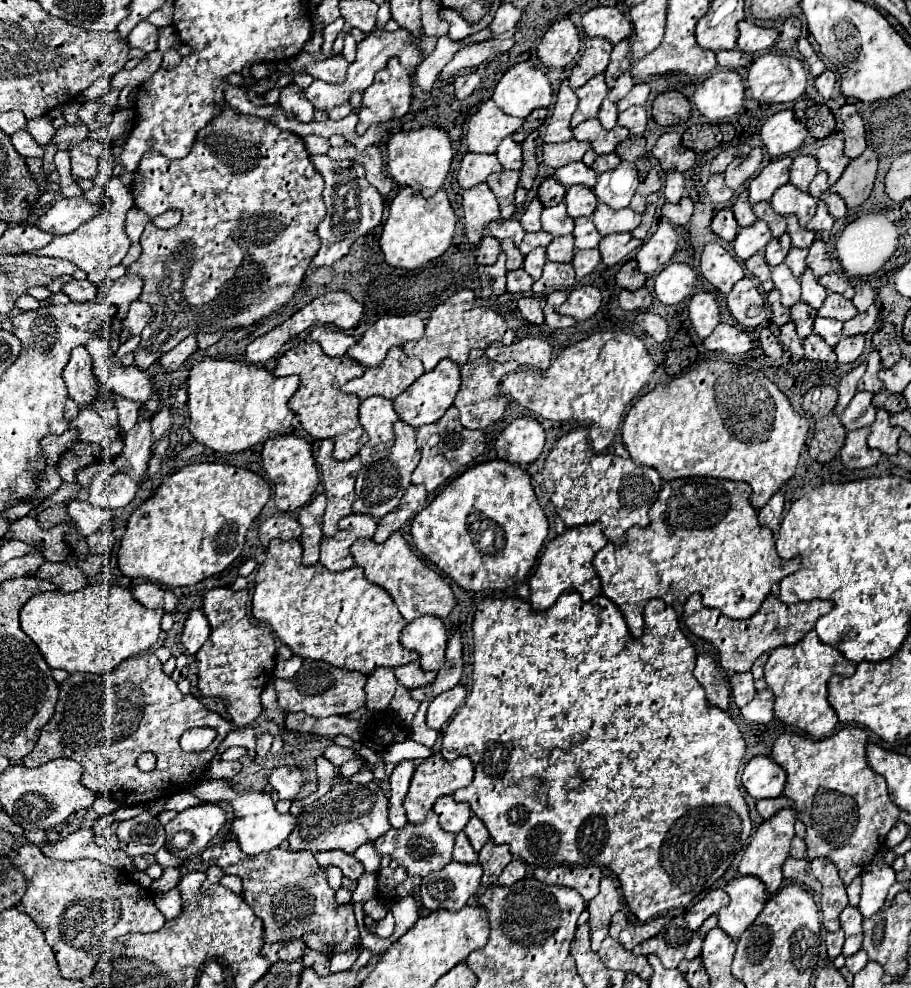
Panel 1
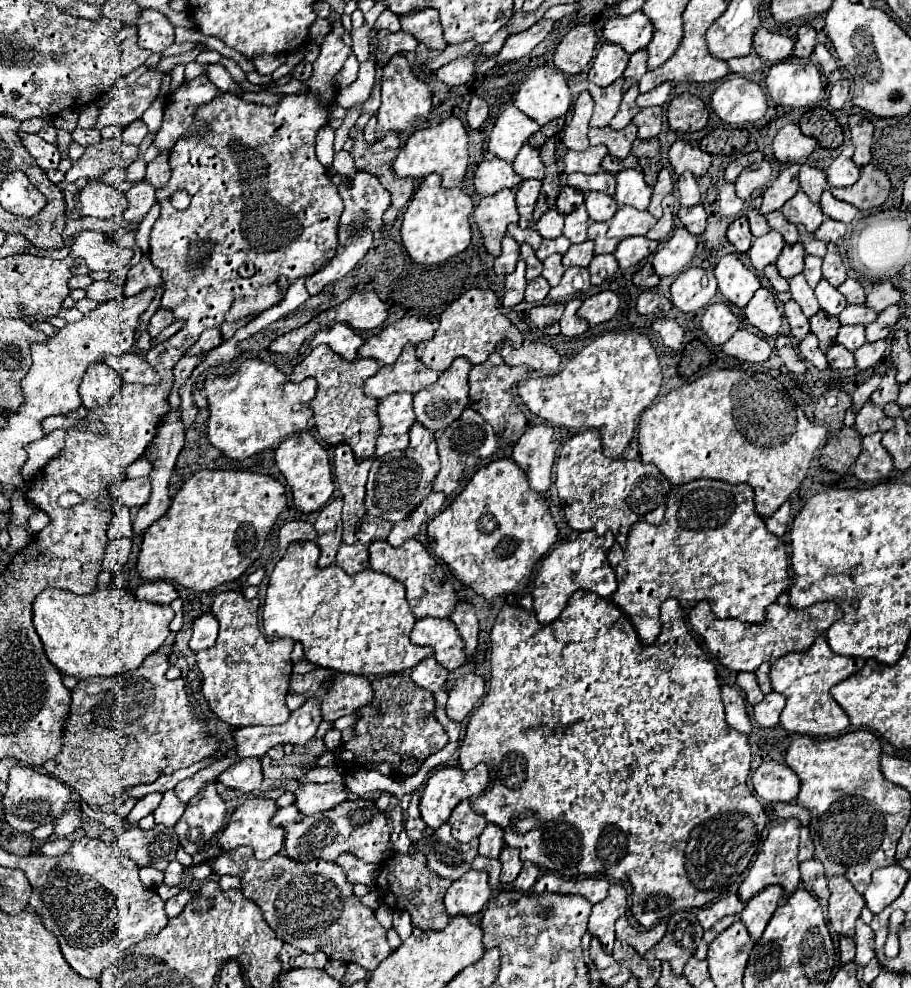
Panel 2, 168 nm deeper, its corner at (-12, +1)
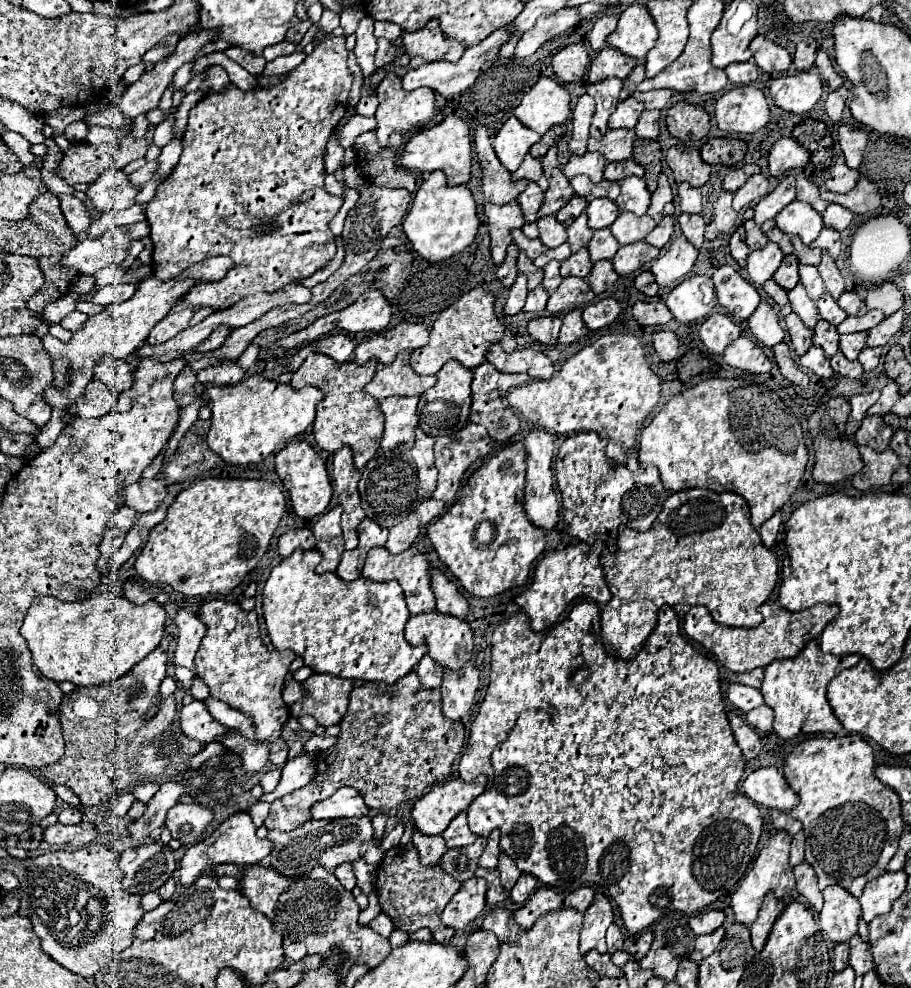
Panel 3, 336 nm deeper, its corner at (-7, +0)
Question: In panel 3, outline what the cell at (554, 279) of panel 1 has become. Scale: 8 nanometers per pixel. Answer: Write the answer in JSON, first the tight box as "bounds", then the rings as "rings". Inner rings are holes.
{"bounds":[543,276,595,316],"rings":[[[569,276],[569,278],[563,278],[561,286],[549,296],[549,302],[547,302],[547,308],[543,314],[557,316],[557,314],[563,314],[563,310],[587,306],[593,298],[595,298],[595,294],[585,278]]]}

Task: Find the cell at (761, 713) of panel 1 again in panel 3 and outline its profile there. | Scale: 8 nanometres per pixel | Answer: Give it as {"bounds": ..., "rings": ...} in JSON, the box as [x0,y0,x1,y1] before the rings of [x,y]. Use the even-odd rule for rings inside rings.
{"bounds":[745,704,773,732],"rings":[[[767,704],[759,706],[759,708],[753,708],[745,714],[745,720],[749,726],[757,728],[759,732],[769,732],[771,726],[773,726],[773,710],[767,708]]]}

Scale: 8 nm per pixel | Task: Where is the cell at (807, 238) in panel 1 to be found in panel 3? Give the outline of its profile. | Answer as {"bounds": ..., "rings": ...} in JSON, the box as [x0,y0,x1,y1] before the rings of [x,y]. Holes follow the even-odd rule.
{"bounds":[791,236,821,266],"rings":[[[793,236],[791,242],[793,242],[793,250],[795,250],[795,254],[797,254],[797,258],[799,258],[801,264],[813,264],[813,266],[819,264],[819,260],[821,260],[821,250],[819,250],[819,248],[809,248],[809,246],[805,246],[805,244],[799,240],[799,236]]]}

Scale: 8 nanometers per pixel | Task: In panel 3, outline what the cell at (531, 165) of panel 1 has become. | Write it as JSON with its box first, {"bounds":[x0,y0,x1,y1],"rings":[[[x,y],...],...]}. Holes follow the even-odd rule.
{"bounds":[537,146,573,218],"rings":[[[551,146],[551,148],[547,150],[547,154],[541,158],[541,164],[543,164],[545,178],[549,180],[549,188],[547,188],[547,192],[545,192],[543,206],[541,206],[539,212],[537,212],[539,218],[549,216],[549,214],[557,214],[557,212],[569,202],[569,198],[573,196],[571,186],[569,186],[569,180],[565,178],[565,174],[563,174],[561,168],[559,168],[557,148],[555,148],[555,146]]]}

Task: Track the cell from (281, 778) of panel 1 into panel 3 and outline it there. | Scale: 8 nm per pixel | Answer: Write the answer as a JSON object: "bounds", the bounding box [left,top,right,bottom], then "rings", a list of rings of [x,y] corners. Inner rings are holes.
{"bounds":[311,786,369,818],"rings":[[[343,786],[333,796],[319,800],[311,806],[311,818],[341,818],[341,816],[367,816],[369,808],[365,806],[361,794],[355,788]]]}

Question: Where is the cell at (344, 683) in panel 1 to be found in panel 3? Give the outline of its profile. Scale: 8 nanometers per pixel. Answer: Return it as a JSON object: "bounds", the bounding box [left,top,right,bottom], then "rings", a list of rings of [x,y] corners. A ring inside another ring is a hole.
{"bounds":[291,674,353,728],"rings":[[[311,674],[303,682],[303,688],[307,690],[307,696],[291,706],[291,714],[295,718],[311,714],[319,726],[327,728],[337,724],[347,712],[353,682],[349,678],[335,678],[331,674]]]}

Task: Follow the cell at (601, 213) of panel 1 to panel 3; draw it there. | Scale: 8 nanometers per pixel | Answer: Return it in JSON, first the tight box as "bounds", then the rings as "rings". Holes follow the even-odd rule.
{"bounds":[609,212,655,244],"rings":[[[619,212],[617,220],[609,226],[611,234],[619,244],[631,244],[643,240],[655,228],[655,220],[651,216],[635,216],[631,212]]]}

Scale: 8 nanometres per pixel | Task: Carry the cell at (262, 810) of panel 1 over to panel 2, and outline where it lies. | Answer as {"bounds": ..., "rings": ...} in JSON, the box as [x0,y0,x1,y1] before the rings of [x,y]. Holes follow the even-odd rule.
{"bounds":[218,797,284,859],"rings":[[[252,797],[246,799],[230,817],[230,823],[226,825],[226,829],[222,831],[220,839],[218,839],[218,847],[222,851],[232,851],[240,845],[248,845],[254,849],[256,859],[270,859],[272,855],[280,853],[284,847],[284,829],[280,827],[272,827],[270,825],[270,817],[276,811],[276,803],[272,799],[262,799],[262,797]]]}

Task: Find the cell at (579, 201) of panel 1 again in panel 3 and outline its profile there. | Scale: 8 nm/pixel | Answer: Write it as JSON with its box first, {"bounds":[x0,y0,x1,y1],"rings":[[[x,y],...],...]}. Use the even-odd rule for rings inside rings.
{"bounds":[587,198,619,230],"rings":[[[595,198],[587,204],[587,216],[589,216],[589,226],[593,230],[597,228],[607,228],[615,222],[615,218],[619,216],[619,208],[615,202],[607,200],[607,198]]]}

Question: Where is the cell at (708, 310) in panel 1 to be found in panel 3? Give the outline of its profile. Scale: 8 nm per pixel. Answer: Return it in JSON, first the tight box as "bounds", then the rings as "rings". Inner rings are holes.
{"bounds":[699,314,741,354],"rings":[[[711,314],[699,328],[699,338],[711,354],[721,354],[727,344],[741,336],[741,328],[725,314]]]}

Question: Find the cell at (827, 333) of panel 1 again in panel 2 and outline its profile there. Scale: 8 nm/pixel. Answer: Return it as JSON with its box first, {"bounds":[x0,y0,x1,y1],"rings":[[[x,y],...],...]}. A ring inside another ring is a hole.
{"bounds":[836,325,866,351],"rings":[[[846,325],[846,327],[840,327],[836,341],[840,345],[844,345],[848,351],[856,351],[866,341],[866,327],[864,325],[856,325],[856,327]]]}

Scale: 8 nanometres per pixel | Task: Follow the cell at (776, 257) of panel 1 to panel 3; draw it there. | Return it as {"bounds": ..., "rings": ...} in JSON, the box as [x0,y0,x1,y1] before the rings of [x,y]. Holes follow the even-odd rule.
{"bounds":[773,254,799,290],"rings":[[[787,254],[787,256],[783,258],[779,270],[773,274],[773,280],[775,280],[779,286],[791,290],[791,288],[795,288],[797,282],[799,282],[799,270],[797,270],[797,268],[799,268],[797,256],[795,256],[795,254]]]}

